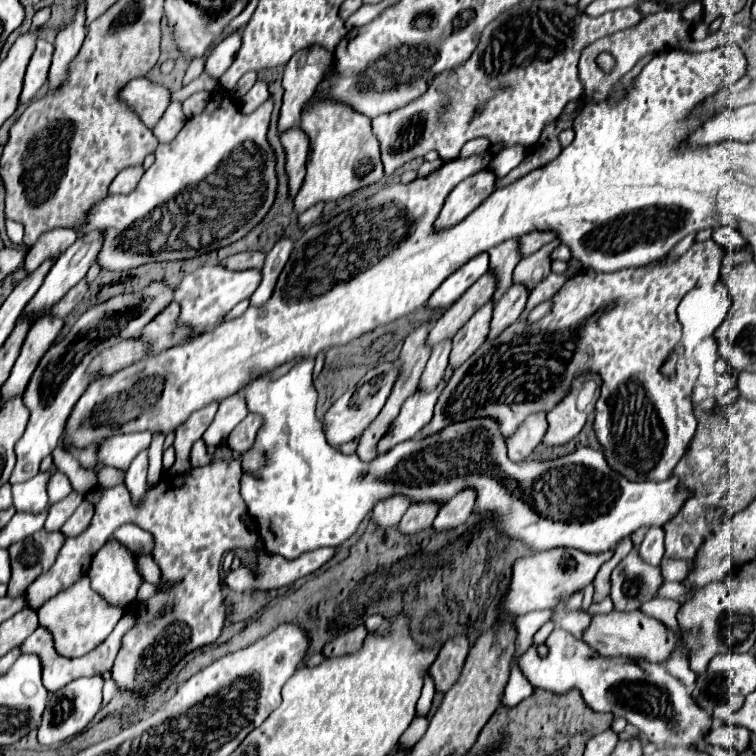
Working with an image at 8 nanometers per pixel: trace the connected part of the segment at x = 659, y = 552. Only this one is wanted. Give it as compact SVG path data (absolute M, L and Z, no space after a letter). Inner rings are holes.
M652 528L648 530L646 538L642 540L642 544L638 546L638 554L640 558L650 564L650 566L658 566L660 558L664 556L664 532L660 528Z

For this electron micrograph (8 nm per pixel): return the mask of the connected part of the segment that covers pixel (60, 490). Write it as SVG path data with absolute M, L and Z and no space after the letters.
M56 470L56 472L50 476L50 480L48 480L48 496L50 496L50 502L54 504L54 502L62 500L64 496L70 494L70 490L72 490L72 486L70 486L68 476L66 476L64 472Z

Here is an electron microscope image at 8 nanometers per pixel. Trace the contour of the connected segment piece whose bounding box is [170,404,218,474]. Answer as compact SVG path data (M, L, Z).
M210 404L208 408L202 408L200 412L194 412L180 428L176 428L176 440L174 440L176 462L170 468L170 474L186 474L186 472L190 472L190 468L192 468L192 464L190 464L192 444L210 426L210 422L214 420L216 410L218 410L218 404Z

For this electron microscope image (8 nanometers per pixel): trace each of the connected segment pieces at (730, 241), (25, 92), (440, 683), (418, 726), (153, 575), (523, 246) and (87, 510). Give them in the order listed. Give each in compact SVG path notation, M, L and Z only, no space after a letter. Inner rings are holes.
M729 226L714 229L712 238L728 251L737 251L744 244L744 238L740 236L740 232Z
M38 40L36 52L32 54L32 60L26 70L20 102L30 102L36 96L36 92L42 88L42 84L48 80L52 54L54 54L54 44L46 42L46 40Z
M456 636L444 644L444 648L438 652L436 662L430 666L430 674L436 682L436 690L448 692L458 682L468 652L470 646L466 636Z
M416 716L416 718L412 720L412 724L408 726L408 730L404 732L404 736L400 738L400 746L404 746L404 748L412 748L412 746L424 736L426 728L428 728L428 720L426 720L426 716Z
M137 555L138 571L145 582L157 584L161 580L161 571L151 555Z
M530 232L528 236L520 238L520 256L530 256L534 252L538 252L542 246L546 246L548 242L552 242L556 236L552 236L552 232Z
M84 500L76 508L76 512L68 518L68 522L62 526L62 532L66 536L78 536L80 532L84 532L90 526L92 516L94 516L94 504L88 504L88 500Z

